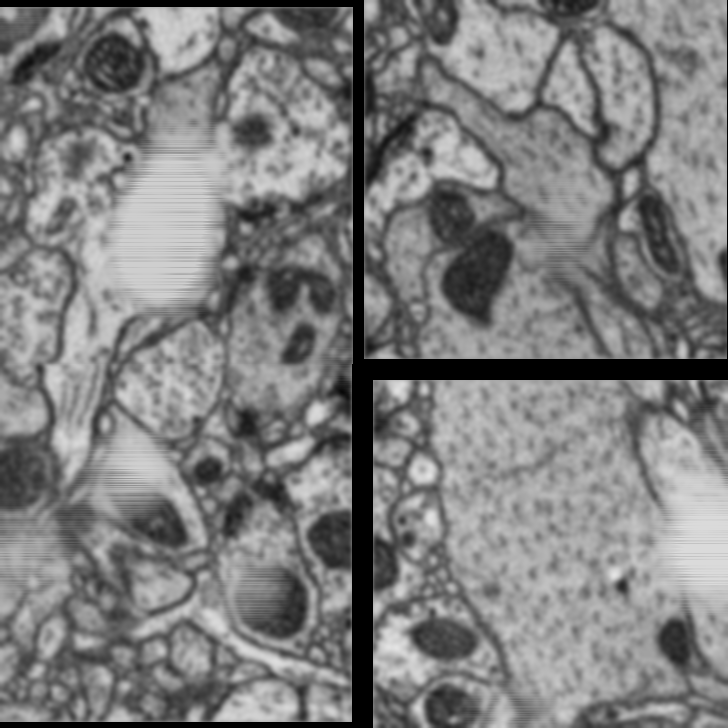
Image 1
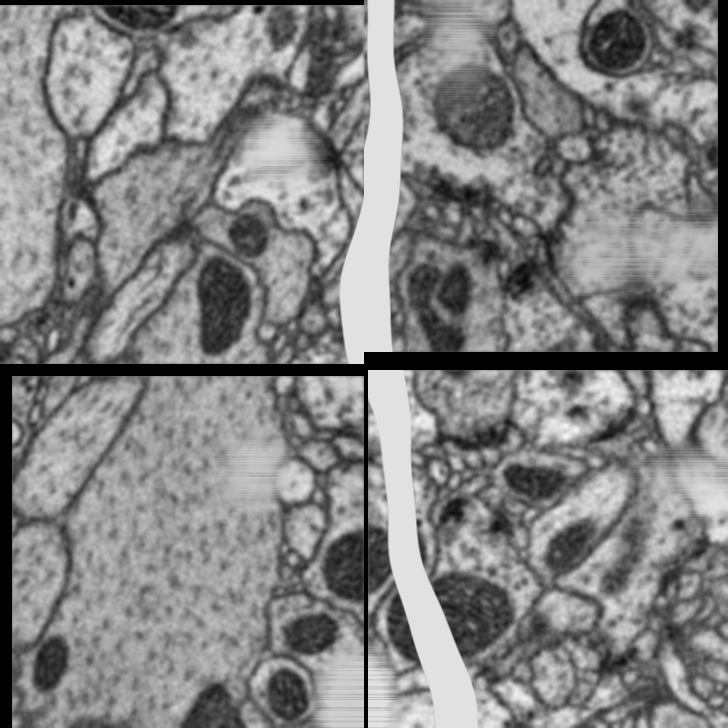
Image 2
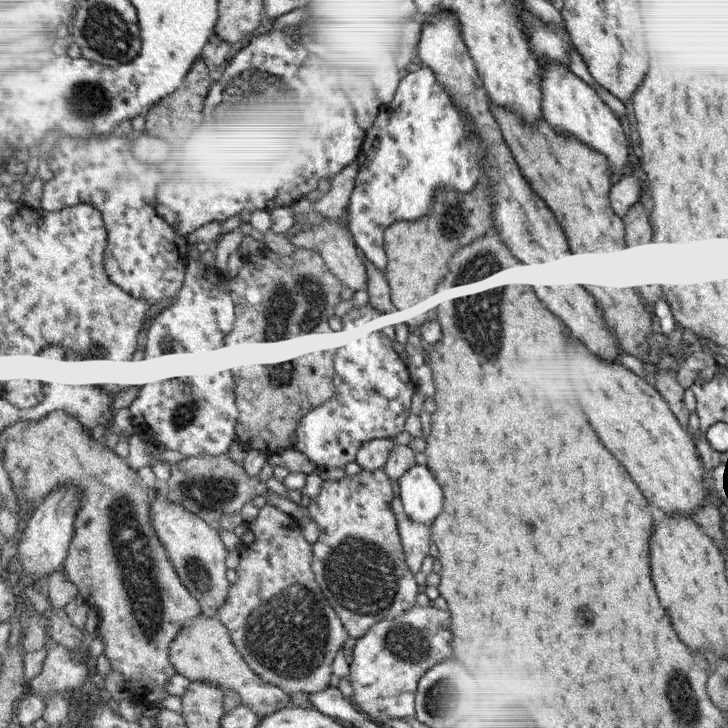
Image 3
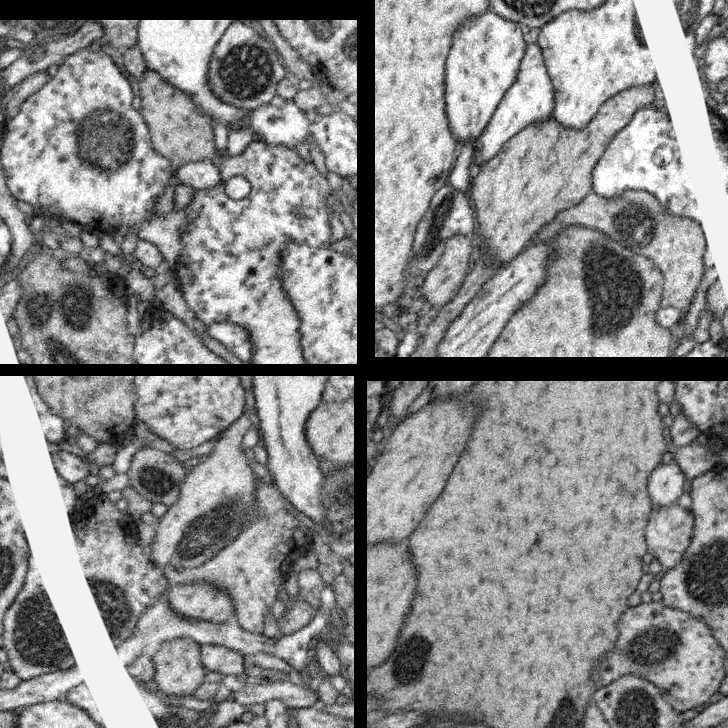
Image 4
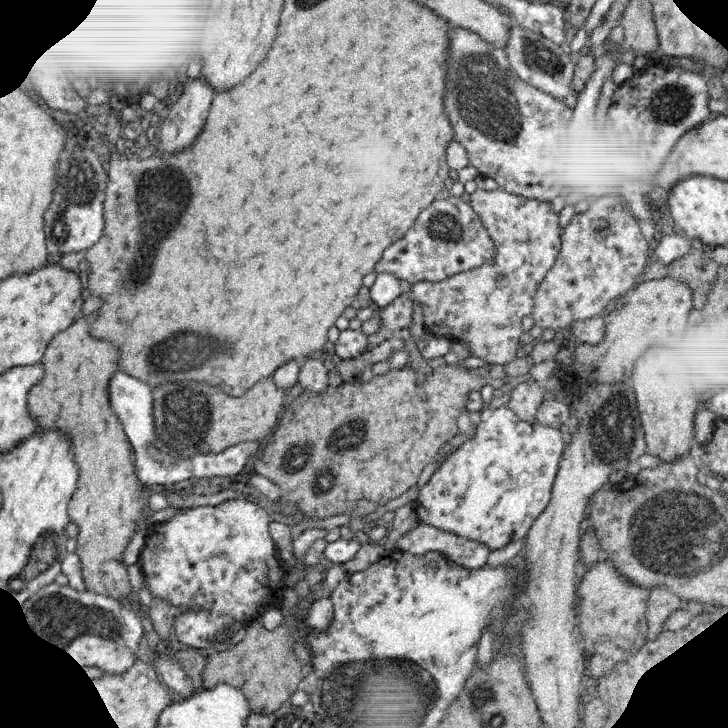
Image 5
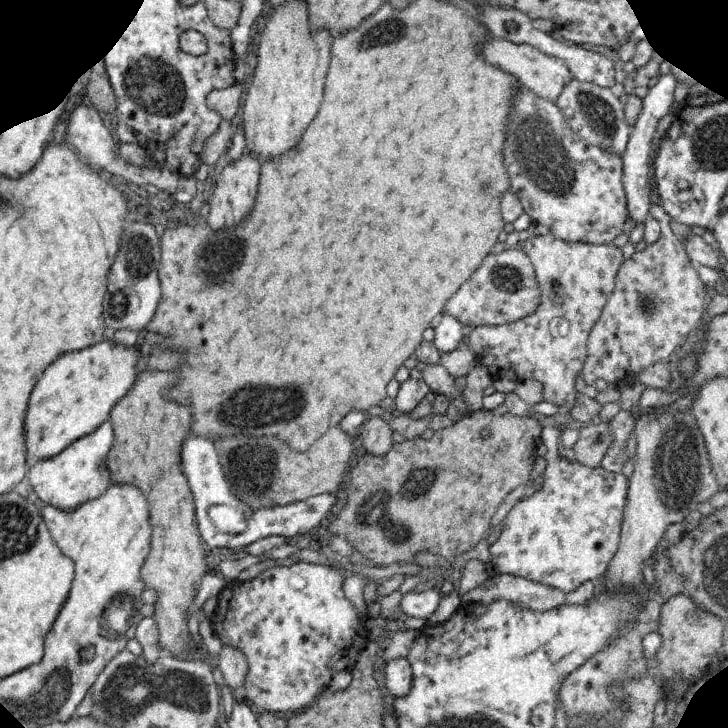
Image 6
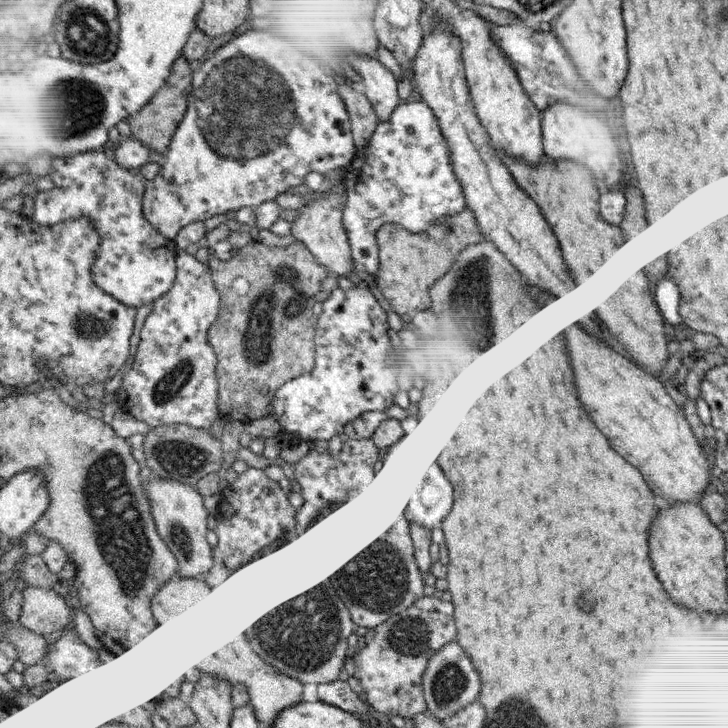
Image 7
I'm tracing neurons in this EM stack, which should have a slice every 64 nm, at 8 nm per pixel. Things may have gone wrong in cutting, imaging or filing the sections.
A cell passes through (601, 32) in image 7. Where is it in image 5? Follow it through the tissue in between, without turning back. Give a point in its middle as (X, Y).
(18, 318)

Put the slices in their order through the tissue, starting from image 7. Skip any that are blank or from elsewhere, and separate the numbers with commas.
7, 3, 2, 4, 1, 6, 5

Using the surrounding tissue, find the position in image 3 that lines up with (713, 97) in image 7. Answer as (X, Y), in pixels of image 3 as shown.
(726, 96)

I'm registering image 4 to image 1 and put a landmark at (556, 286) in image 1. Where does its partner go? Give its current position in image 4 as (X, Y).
(532, 289)

